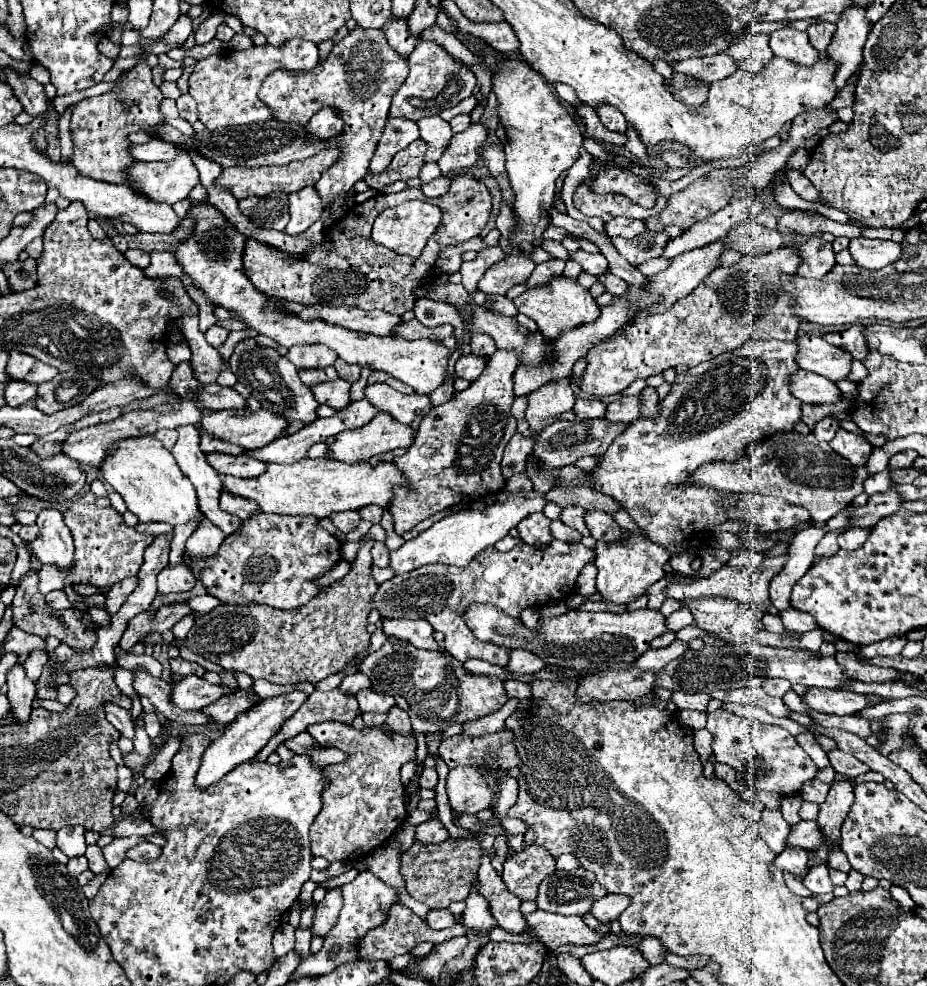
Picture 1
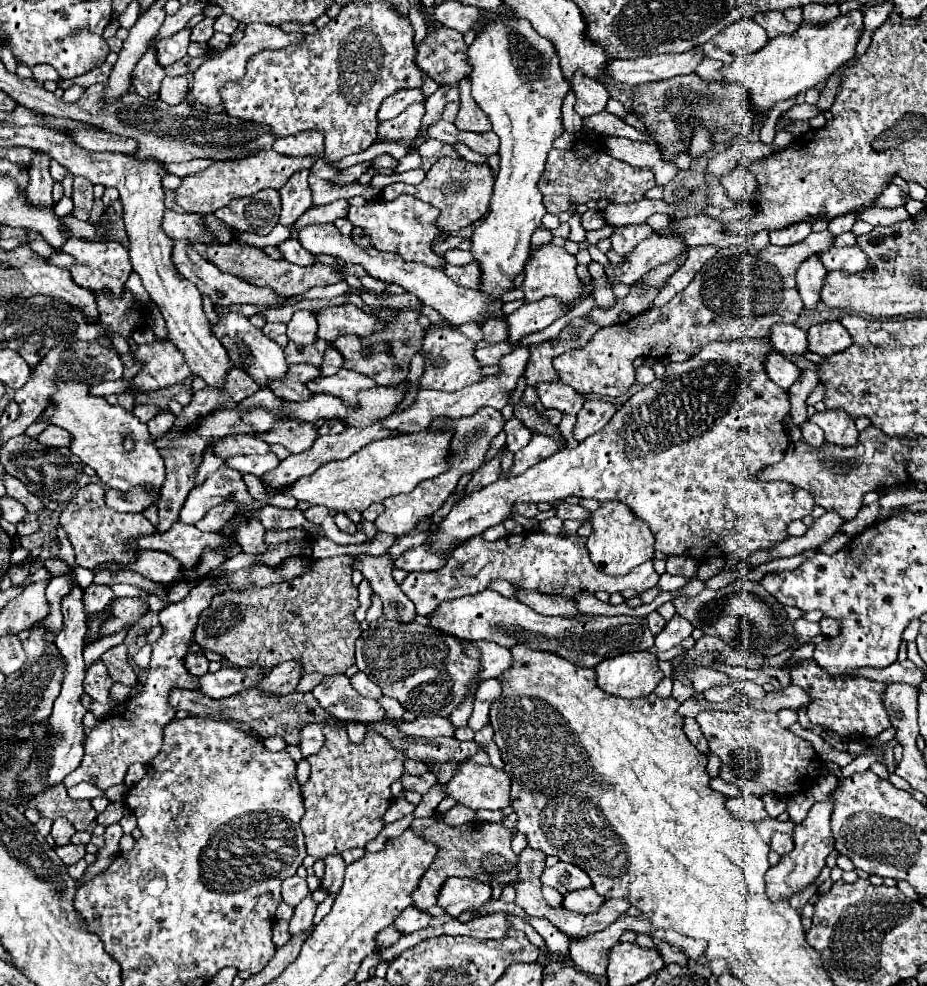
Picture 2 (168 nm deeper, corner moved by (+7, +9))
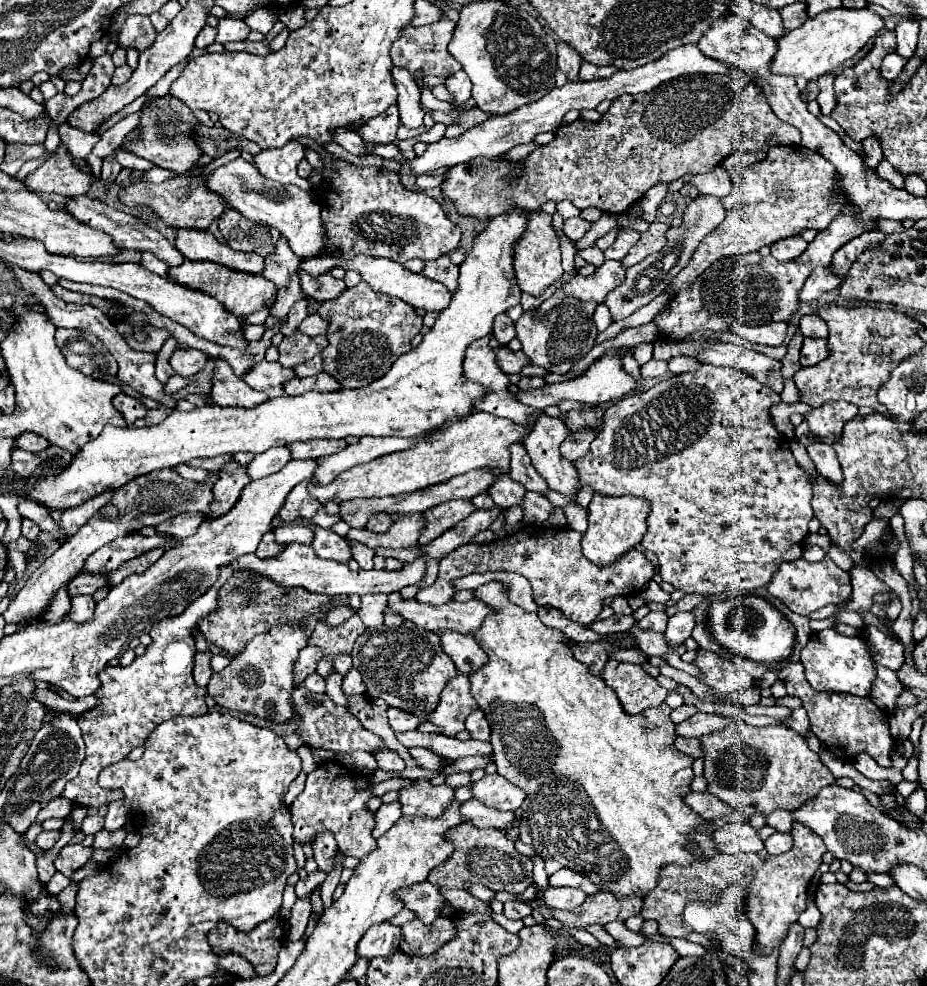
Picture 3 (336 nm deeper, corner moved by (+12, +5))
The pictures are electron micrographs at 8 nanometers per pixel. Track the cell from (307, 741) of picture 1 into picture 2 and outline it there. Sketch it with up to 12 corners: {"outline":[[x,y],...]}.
{"outline":[[317,723],[301,727],[299,749],[309,757],[321,749],[323,735]]}

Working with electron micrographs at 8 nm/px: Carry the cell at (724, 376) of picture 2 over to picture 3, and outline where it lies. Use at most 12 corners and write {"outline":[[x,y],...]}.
{"outline":[[700,365],[610,405],[574,465],[652,503],[684,593],[802,557],[812,483],[768,409]]}

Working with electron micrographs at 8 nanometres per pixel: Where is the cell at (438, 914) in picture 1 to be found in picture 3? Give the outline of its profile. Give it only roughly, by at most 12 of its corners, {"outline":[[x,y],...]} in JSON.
{"outline":[[390,923],[372,927],[356,947],[366,959],[388,957],[402,939]]}

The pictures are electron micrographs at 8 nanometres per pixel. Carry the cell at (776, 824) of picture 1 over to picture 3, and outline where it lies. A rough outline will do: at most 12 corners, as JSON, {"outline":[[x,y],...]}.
{"outline":[[688,791],[684,803],[702,819],[732,813],[712,793]]}

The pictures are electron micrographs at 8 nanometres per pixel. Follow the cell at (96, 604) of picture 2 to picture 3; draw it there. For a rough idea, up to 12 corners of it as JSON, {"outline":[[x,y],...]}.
{"outline":[[92,595],[72,597],[68,619],[76,623],[94,615]]}

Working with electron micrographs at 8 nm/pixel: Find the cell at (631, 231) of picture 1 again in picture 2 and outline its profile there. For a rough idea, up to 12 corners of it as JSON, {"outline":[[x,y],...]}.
{"outline":[[587,209],[581,215],[585,231],[607,225],[603,211]]}

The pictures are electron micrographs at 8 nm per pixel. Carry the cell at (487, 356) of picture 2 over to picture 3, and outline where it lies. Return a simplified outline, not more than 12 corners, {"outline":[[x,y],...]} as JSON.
{"outline":[[508,347],[496,349],[504,373],[520,373],[528,357]]}

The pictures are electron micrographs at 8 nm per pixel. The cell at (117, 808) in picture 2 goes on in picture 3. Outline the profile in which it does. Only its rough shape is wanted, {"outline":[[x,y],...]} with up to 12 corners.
{"outline":[[86,817],[80,831],[94,835],[104,829],[104,817]]}

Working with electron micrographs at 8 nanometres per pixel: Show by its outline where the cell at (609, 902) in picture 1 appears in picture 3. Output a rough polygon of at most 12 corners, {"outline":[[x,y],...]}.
{"outline":[[546,887],[552,909],[576,909],[586,899],[580,889]]}

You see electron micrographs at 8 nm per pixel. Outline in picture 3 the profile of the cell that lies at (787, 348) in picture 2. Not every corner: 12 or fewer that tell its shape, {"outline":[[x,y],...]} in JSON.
{"outline":[[732,321],[732,331],[752,343],[778,347],[786,339],[788,323],[748,327]]}

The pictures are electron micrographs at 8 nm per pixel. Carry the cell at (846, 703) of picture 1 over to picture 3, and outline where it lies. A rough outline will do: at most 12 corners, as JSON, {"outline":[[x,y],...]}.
{"outline":[[696,713],[676,725],[676,737],[718,731],[718,715]]}

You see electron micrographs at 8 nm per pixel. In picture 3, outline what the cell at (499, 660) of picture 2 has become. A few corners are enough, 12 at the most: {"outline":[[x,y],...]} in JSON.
{"outline":[[436,631],[458,671],[486,663],[472,635]]}

